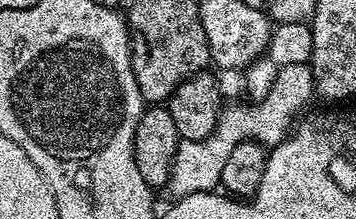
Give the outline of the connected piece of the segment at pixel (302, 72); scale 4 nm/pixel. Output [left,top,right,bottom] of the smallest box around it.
[167,63,314,197]

